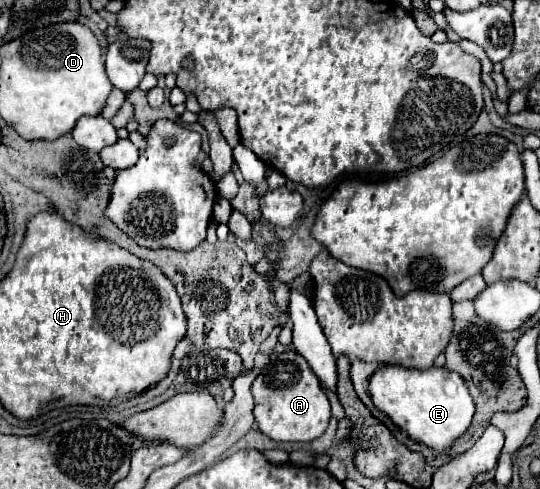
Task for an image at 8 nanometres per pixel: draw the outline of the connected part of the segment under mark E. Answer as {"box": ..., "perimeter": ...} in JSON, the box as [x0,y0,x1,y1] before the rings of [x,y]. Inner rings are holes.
{"box":[369,366,475,450],"perimeter":[[[383,366],[369,378],[369,394],[373,404],[385,412],[395,426],[405,430],[413,440],[433,448],[449,450],[471,426],[475,404],[463,378],[447,368],[409,370],[401,366]]]}

